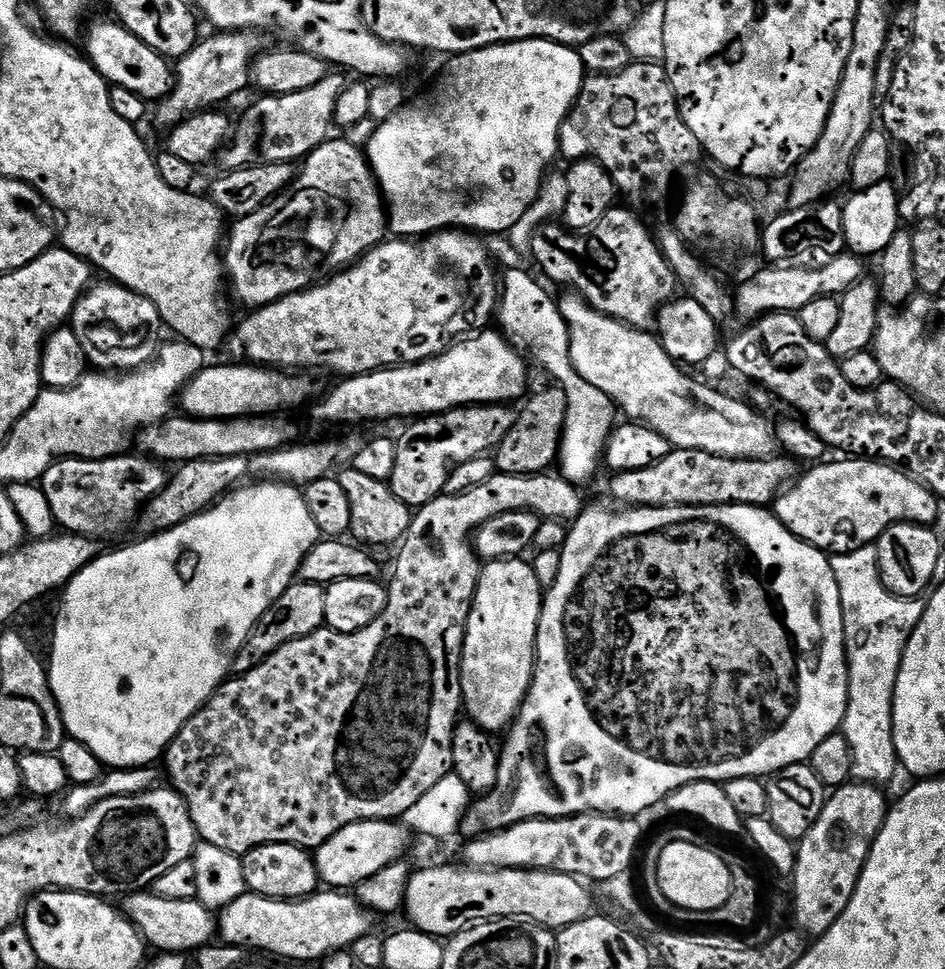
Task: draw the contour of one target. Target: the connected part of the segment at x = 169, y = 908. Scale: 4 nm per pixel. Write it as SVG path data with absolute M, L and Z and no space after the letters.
M156 890L134 892L122 900L122 911L149 945L161 953L196 952L207 948L218 936L218 920L213 909L202 906L199 900L179 900L176 896L159 896Z

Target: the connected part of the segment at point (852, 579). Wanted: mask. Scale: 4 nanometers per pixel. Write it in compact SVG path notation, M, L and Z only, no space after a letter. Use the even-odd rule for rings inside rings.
M875 544L833 555L831 561L842 602L844 652L848 655L848 705L842 735L850 742L852 780L885 786L898 773L892 713L894 686L906 642L910 642L910 634L914 634L928 601L918 596L895 596L886 590L876 561Z

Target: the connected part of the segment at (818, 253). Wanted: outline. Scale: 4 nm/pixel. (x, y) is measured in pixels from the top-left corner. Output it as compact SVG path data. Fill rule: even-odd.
M829 198L805 208L784 210L762 228L762 256L768 262L824 262L845 251L844 209Z

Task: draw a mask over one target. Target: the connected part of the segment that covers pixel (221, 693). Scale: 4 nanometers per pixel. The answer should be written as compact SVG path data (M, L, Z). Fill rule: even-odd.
M497 472L482 486L474 486L462 494L453 496L441 494L428 504L415 509L410 530L404 535L400 557L396 560L396 573L392 576L392 584L387 585L388 601L386 610L370 622L362 630L354 634L342 634L327 626L318 629L314 634L306 634L306 638L294 638L294 642L286 642L280 646L266 662L254 666L241 676L233 675L213 696L186 722L168 751L162 757L162 764L168 767L166 780L175 791L183 796L190 816L196 826L196 833L203 843L218 846L218 850L226 850L230 854L243 858L250 850L263 844L293 844L299 848L315 850L321 848L338 830L360 820L391 820L399 821L442 778L452 772L454 758L454 730L462 716L462 686L460 685L460 659L464 653L464 631L472 609L471 587L464 588L464 555L470 552L470 537L476 529L481 528L487 520L498 514L507 512L535 512L546 520L575 521L584 511L586 501L580 497L581 489L563 475L541 474L539 476L511 476L505 472Z

